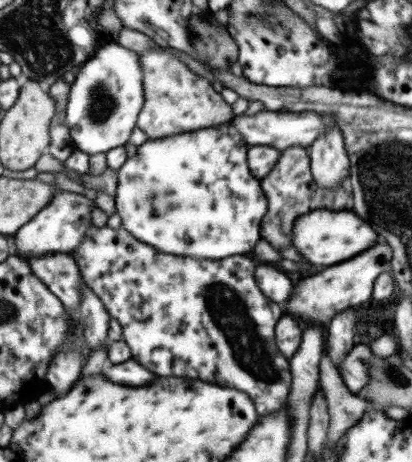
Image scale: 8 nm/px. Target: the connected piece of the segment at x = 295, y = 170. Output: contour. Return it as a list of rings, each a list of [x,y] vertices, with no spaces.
[[[293,145],[284,149],[274,167],[259,180],[259,184],[267,201],[266,217],[262,217],[260,235],[272,247],[288,247],[290,245],[290,227],[294,217],[315,209],[344,210],[346,197],[341,183],[332,189],[320,187],[311,176],[309,170],[308,150]]]

